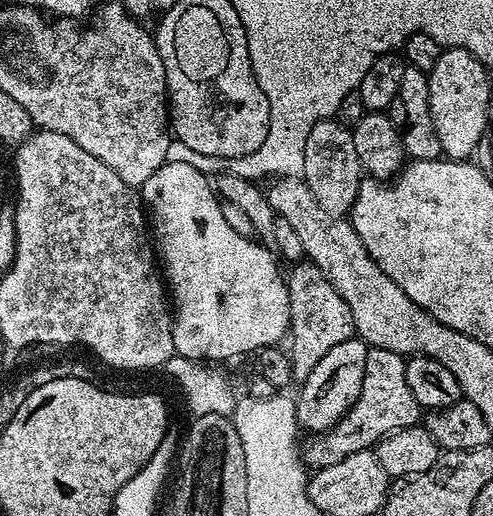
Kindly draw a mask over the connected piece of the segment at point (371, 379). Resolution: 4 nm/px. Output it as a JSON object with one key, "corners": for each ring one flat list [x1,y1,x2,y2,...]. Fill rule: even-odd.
{"corners":[[369,348,368,366,358,399,333,429,307,438,309,441,305,443,304,449,302,445,302,460,305,466,316,471,330,467,331,464,340,463,348,455,363,449,372,449,386,435,417,424,421,417,420,404,406,384,405,358,394,351]]}

